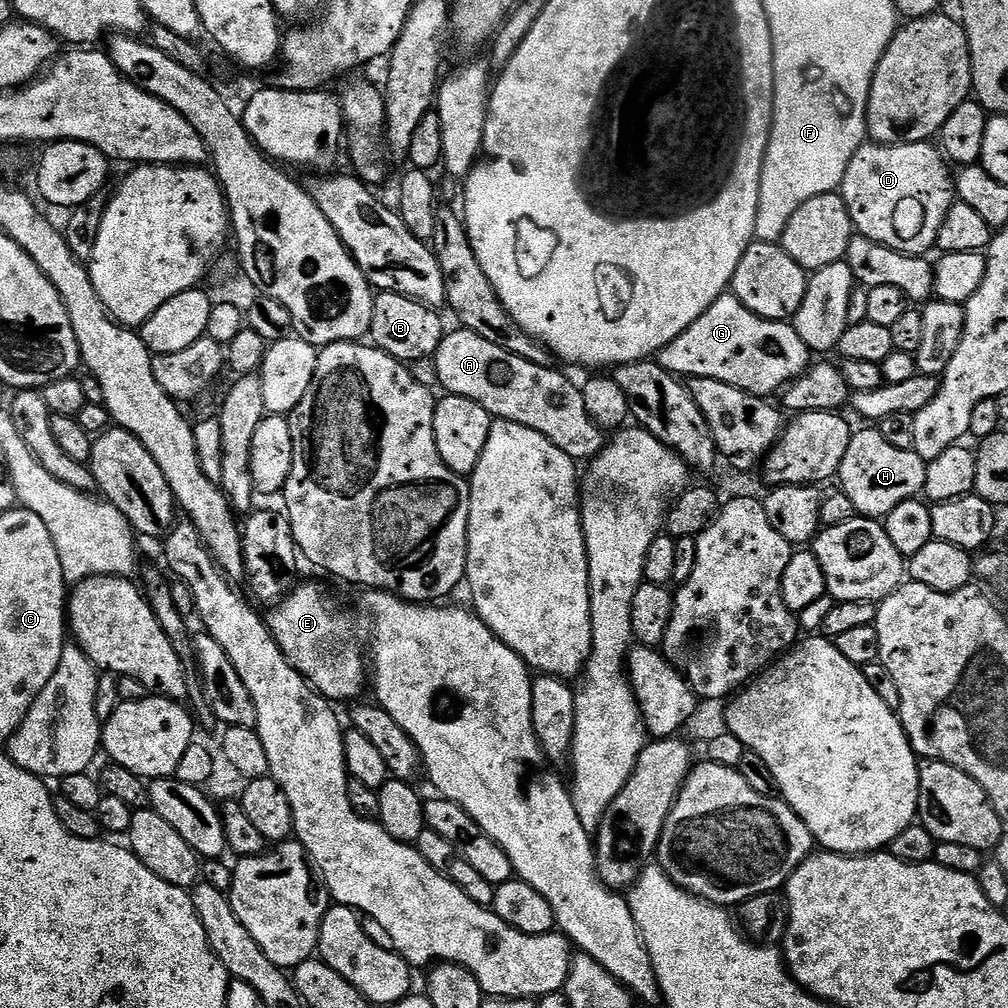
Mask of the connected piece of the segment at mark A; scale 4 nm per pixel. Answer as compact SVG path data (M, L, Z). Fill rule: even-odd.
M460 326L457 332L449 331L440 341L434 351L436 360L436 380L444 387L443 391L449 396L461 396L470 398L470 402L476 402L488 411L489 416L497 420L509 420L518 422L538 434L542 434L554 446L561 448L573 461L587 461L596 455L606 443L605 433L584 415L583 407L578 401L577 393L572 392L568 380L560 372L548 368L544 364L535 364L518 354L508 352L502 346L474 334L470 329Z

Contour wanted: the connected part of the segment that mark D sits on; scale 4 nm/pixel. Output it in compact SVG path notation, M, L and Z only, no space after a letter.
M864 142L850 158L846 174L838 189L857 233L890 250L911 256L924 256L927 248L935 245L936 235L954 202L954 180L946 169L946 161L937 145L923 144L873 144Z

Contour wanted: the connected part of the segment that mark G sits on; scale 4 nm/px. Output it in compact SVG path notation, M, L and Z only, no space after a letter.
M725 294L719 296L710 307L699 316L692 325L678 338L671 340L658 353L658 363L667 372L677 378L714 378L718 382L726 382L738 390L748 392L752 396L768 398L779 393L790 380L796 379L810 364L808 347L798 338L795 327L783 320L767 320L742 306L735 296Z

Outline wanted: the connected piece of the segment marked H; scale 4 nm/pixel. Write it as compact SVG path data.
M864 427L868 428L853 431L850 444L846 446L838 471L838 486L861 517L883 518L902 501L921 495L928 465L917 452L907 447L890 446L875 427Z

